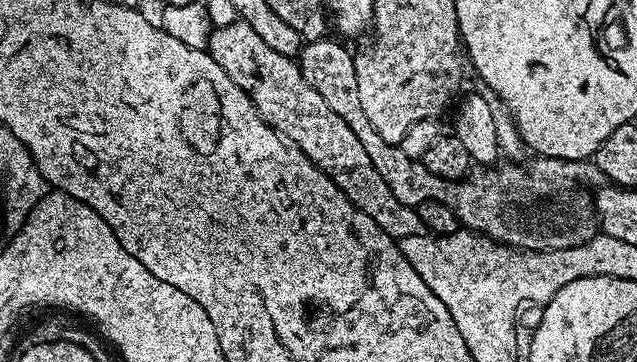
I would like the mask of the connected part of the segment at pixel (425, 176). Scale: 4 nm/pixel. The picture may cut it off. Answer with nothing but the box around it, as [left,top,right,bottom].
[296,38,603,252]

